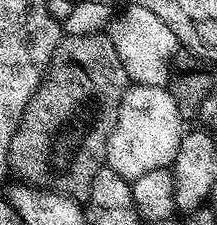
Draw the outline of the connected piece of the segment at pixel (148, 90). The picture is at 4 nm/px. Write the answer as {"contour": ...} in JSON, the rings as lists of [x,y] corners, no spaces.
{"contour":[[[133,84],[118,107],[118,119],[108,140],[107,168],[118,171],[129,183],[138,175],[171,166],[180,138],[186,132],[185,118],[174,103],[174,95],[162,85]]]}

